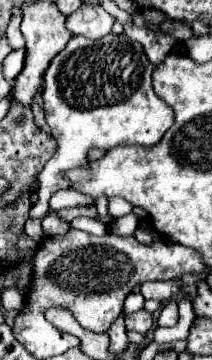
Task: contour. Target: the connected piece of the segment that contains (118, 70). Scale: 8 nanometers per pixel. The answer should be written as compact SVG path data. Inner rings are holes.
M108 34L104 40L74 36L50 62L50 68L44 74L42 98L46 122L58 142L58 150L38 176L38 200L30 210L30 218L46 216L50 196L60 188L68 188L68 180L62 176L62 172L76 166L86 166L86 152L90 148L108 150L122 144L154 146L174 124L172 110L156 96L152 88L152 64L146 58L144 48L126 34Z

